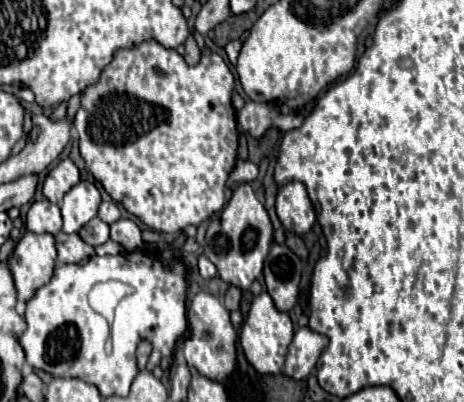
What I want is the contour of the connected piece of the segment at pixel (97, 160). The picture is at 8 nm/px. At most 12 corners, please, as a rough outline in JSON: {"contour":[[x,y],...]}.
{"contour":[[155,39],[75,113],[113,201],[175,233],[225,205],[235,77]]}

